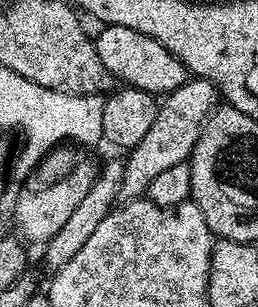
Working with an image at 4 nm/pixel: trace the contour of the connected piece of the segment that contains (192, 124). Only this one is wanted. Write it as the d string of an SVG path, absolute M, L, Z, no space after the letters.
M188 78L184 84L177 86L177 90L162 97L157 118L153 118L153 126L149 126L145 138L141 138L141 142L137 142L137 146L128 151L123 160L119 200L126 202L140 199L157 174L163 173L168 166L184 163L201 134L203 123L210 118L220 100L218 88L208 80L198 78Z

